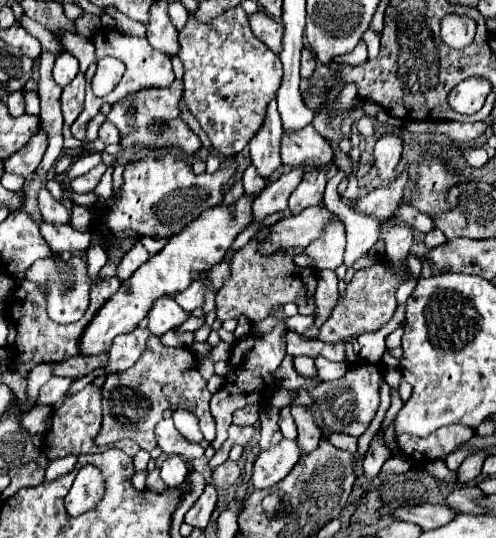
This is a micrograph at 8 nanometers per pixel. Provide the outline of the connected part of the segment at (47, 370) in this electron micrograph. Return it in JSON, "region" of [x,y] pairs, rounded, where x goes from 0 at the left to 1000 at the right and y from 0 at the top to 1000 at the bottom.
{"region":[[[83,673],[83,677],[75,677],[75,680],[58,691],[58,743],[67,747],[67,755],[71,755],[79,721],[83,721],[99,703],[107,703],[107,680],[111,680],[111,677],[115,677],[115,673]]]}

